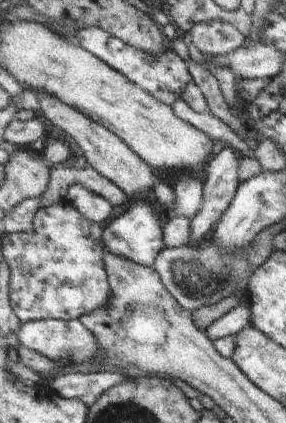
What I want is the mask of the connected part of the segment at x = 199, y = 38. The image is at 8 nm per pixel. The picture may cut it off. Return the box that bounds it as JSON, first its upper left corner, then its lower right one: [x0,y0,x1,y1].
[185,21,245,56]

